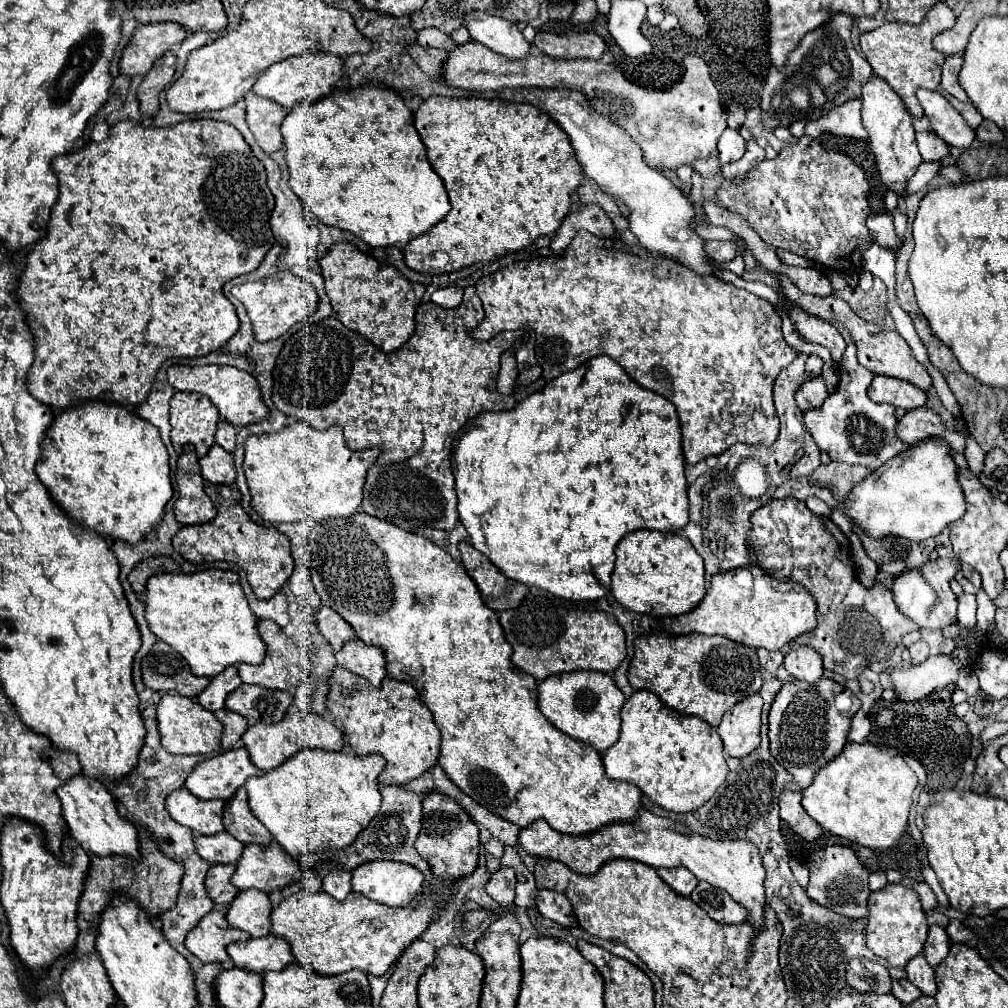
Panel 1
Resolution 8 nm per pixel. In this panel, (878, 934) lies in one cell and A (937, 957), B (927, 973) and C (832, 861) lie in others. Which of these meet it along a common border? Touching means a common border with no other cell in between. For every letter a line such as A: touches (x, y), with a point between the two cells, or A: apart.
A: touches (926, 938)
B: touches (913, 957)
C: touches (866, 905)

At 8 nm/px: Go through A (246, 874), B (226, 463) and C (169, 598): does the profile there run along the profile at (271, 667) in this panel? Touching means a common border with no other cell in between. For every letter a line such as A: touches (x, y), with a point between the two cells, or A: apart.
A: apart
B: apart
C: touches (265, 651)

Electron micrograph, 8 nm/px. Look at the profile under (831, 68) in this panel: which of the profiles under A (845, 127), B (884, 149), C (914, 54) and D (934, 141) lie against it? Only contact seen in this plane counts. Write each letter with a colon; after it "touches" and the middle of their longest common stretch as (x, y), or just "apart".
A: touches (825, 111)
B: touches (863, 83)
C: touches (869, 63)
D: apart

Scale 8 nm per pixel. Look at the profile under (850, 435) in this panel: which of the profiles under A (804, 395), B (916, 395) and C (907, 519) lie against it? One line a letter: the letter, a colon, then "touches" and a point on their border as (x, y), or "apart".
A: touches (815, 407)
B: touches (873, 400)
C: touches (891, 458)

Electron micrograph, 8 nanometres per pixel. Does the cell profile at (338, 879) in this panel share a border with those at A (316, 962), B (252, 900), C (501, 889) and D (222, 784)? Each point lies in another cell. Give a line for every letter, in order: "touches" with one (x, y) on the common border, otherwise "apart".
A: touches (333, 896)
B: apart
C: apart
D: apart

